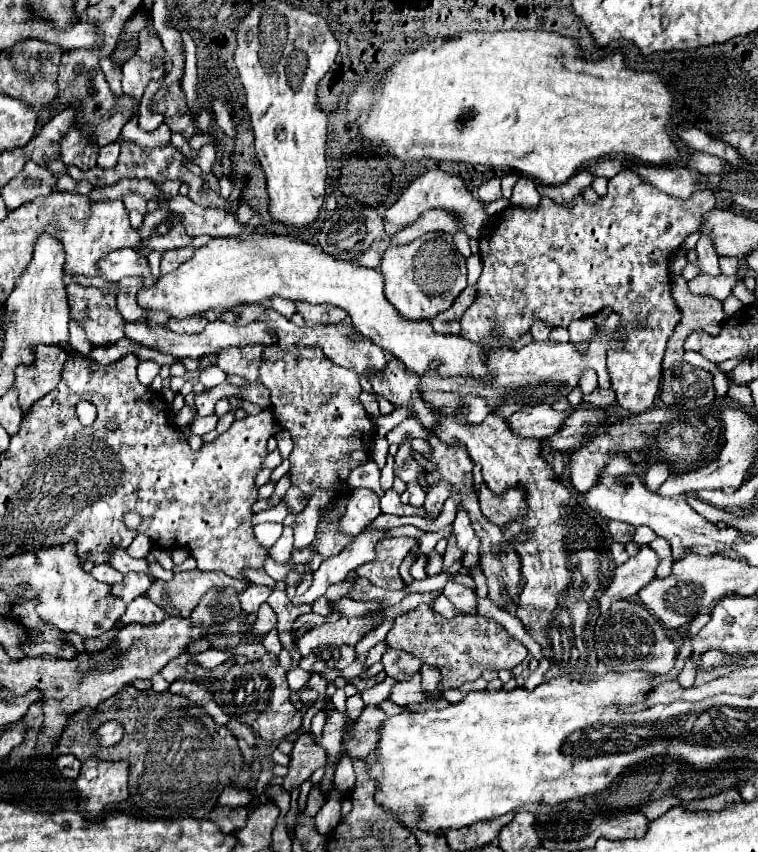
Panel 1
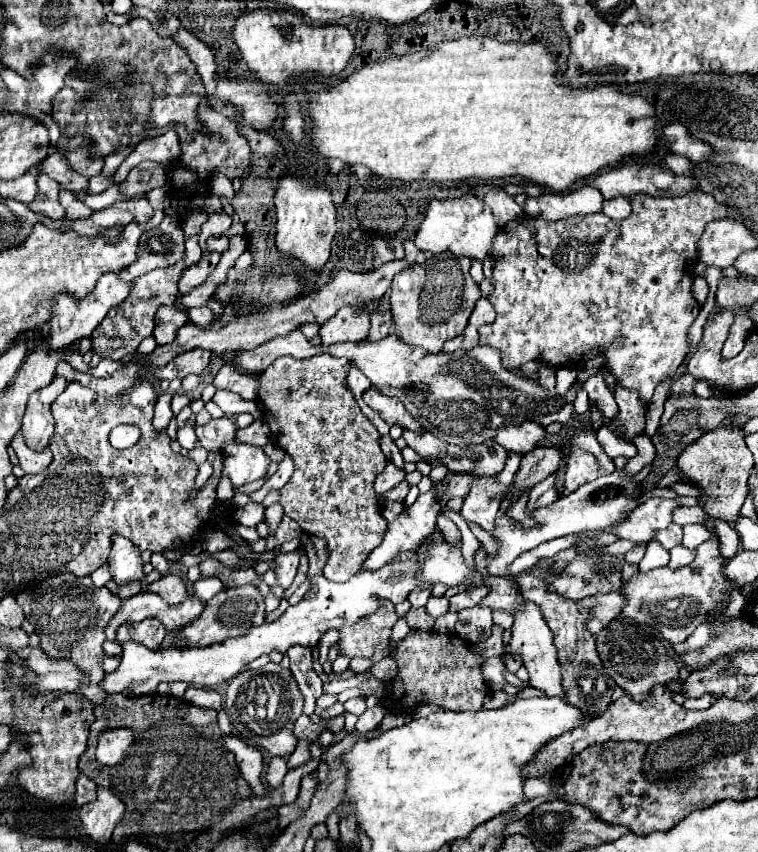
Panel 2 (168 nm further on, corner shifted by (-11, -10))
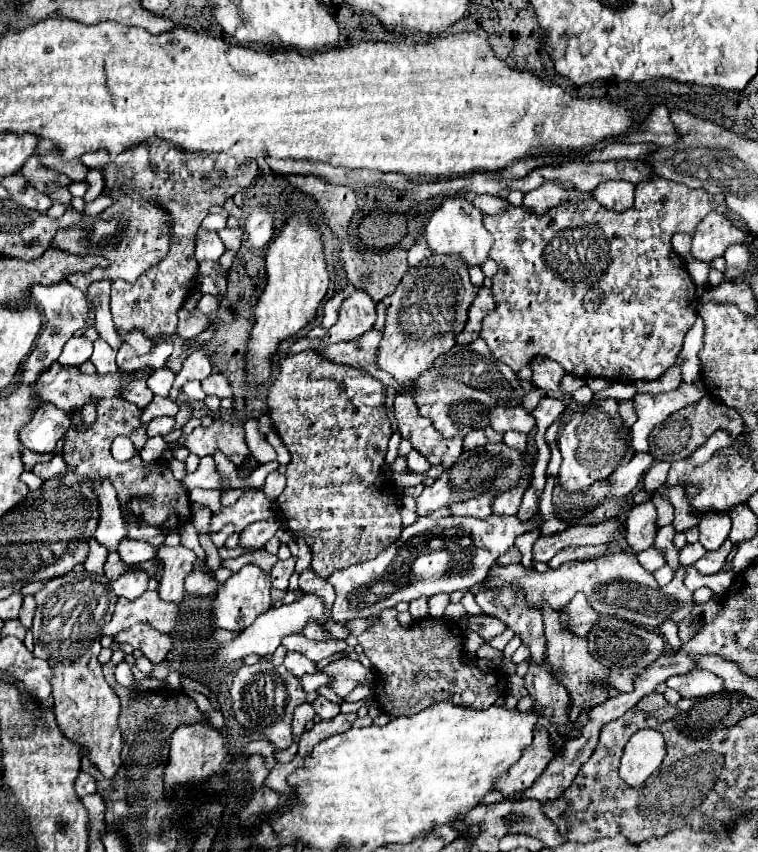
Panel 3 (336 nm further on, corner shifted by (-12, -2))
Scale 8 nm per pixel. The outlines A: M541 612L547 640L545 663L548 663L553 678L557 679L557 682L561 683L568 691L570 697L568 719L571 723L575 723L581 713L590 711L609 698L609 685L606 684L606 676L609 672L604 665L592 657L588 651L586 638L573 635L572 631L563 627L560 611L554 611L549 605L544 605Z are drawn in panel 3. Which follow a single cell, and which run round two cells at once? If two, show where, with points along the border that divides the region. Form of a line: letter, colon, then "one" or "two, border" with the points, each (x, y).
A: one

